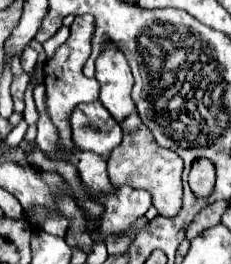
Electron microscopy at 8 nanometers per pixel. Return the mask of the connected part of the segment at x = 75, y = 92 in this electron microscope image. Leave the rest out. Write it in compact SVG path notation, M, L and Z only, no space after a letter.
M76 16L76 20L70 26L70 38L56 50L54 58L44 64L44 70L46 70L46 82L44 82L44 86L46 86L46 110L48 110L48 116L50 116L52 124L58 130L58 144L56 144L58 148L54 150L52 156L46 154L46 152L44 152L44 156L48 160L54 160L54 162L58 162L58 160L68 162L68 156L70 154L80 152L80 148L74 146L68 118L70 118L72 110L78 104L88 104L88 102L98 100L98 90L100 90L98 82L96 80L90 80L90 78L86 78L82 74L82 66L84 66L84 62L90 56L90 36L92 36L92 30L94 30L92 18Z

